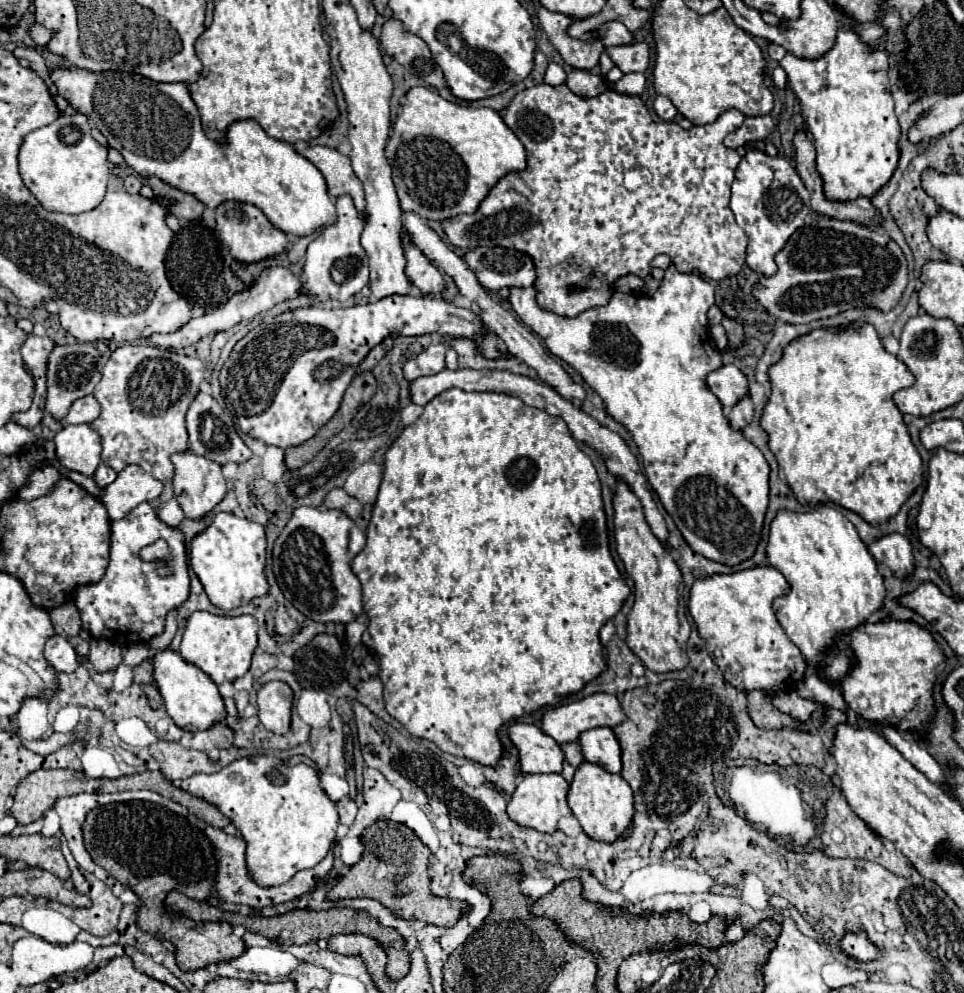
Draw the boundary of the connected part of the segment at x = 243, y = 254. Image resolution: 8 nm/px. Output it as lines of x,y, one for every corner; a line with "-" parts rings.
224,202
215,211
215,233
220,242
222,241
222,245
230,250
230,256
234,260
250,264
250,262
258,262
264,258
276,258
286,250
288,236
280,232
278,228
274,228
260,208
252,204
244,204
244,202

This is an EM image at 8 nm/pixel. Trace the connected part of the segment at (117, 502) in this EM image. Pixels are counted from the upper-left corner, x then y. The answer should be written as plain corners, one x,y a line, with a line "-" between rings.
126,466
118,478
104,488
100,502
106,506
112,520
124,518
140,502
152,502
162,494
162,482
146,474
140,466

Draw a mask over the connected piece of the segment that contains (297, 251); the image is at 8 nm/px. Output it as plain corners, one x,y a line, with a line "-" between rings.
319,231
309,236
299,238
297,244
291,248
288,254
288,258
292,264
298,263
305,256
308,244
318,236
318,233

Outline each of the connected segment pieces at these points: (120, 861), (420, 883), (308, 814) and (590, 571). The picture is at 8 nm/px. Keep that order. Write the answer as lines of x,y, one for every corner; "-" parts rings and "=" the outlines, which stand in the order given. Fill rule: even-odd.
152,790
120,794
122,798
118,802
98,806
86,814
82,836
92,860
140,898
136,926
160,940
172,942
176,948
176,964
184,972
238,958
244,950
244,940
232,934
228,922
194,922
190,918
170,916
162,906
170,890
180,890
188,898
198,900
208,900
212,894
214,856
202,830
190,822
192,814
=
378,820
364,830
362,844
364,844
362,858
326,894
328,900
372,898
386,906
390,912
394,912
398,918
422,920
426,924
444,928
454,926
454,922
458,922
462,910
466,910
466,904
454,902
450,898
434,898
434,894
430,894
430,876
428,876
430,850
406,824
=
254,756
240,758
214,774
194,774
182,780
180,788
216,806
236,826
240,838
246,842
246,868
250,872
250,878
258,886
266,888
288,882
296,872
316,866
328,854
338,826
338,810
318,784
320,778
316,776
316,770
306,764
288,766
284,764
284,760
272,756
=
450,388
446,392
442,392
440,396
436,396
434,400
430,400
424,408
424,414
418,418
416,424
410,424
402,430
402,434
392,442
392,446
388,448
388,452
384,454
384,478
382,478
382,486
380,486
380,492
378,492
378,498
376,498
376,508
372,510
372,520
368,524
368,530
366,530
366,546
364,550
352,560
352,572
356,574
356,578
360,580
362,584
362,604
364,604
364,612
368,616
368,630
362,638
362,642
366,644
366,648
378,658
378,664
380,664
380,680
384,684
384,698
386,698
386,710
416,738
424,738
424,740
430,740
434,742
440,750
448,752
448,754
454,754
454,756
462,756
462,758
468,758
468,760
474,760
474,762
480,762
484,766
498,766
502,754
504,754
504,746
498,738
498,732
500,728
510,722
510,720
516,720
516,718
522,718
522,716
528,716
536,710
540,710
542,706
554,706
558,704
560,698
564,696
570,696
570,694
576,694
580,692
590,680
594,680
598,674
602,674
606,670
606,656
604,656
604,646
600,644
600,628
618,614
618,610
622,608
624,600
628,598
630,594
630,588
628,584
622,580
620,572
618,572
618,566
614,564
614,558
610,554
610,538
608,538
608,522
606,522
606,514
604,514
604,504
602,504
602,496
600,496
600,482
598,482
598,476
596,476
596,470
594,470
594,464
592,460
578,448
578,444
574,442
566,422
562,418
554,418
554,416
548,416
544,410
536,410
536,408
526,408
522,410
522,400
520,398
514,398
514,396
506,396
506,394
498,394
498,392
464,392
464,390
458,390
458,388

